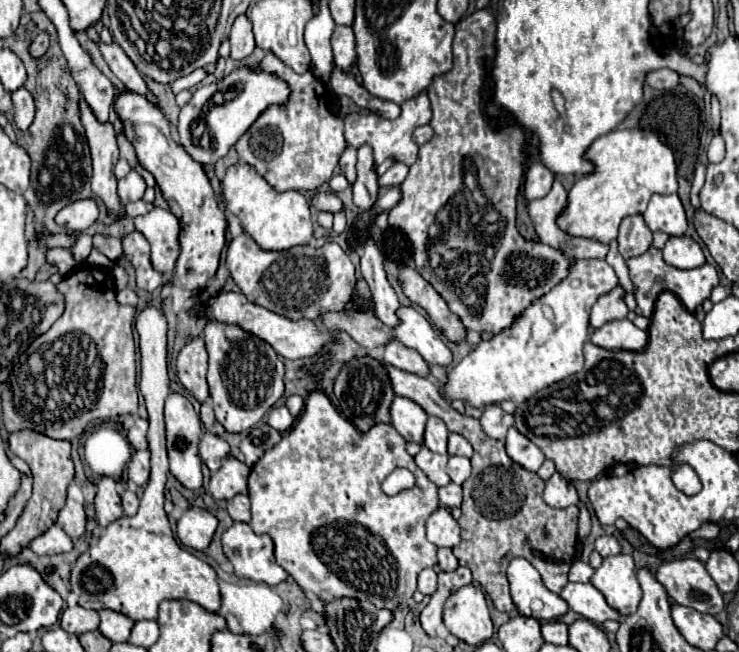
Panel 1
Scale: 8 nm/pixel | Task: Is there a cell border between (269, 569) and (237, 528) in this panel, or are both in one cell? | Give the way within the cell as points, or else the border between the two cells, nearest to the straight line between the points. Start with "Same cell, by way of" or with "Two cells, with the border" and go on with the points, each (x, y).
Same cell, by way of (250, 563), (243, 547)

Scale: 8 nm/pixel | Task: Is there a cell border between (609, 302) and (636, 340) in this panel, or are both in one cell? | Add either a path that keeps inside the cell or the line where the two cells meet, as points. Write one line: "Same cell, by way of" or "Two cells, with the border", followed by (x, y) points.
Two cells, with the border (591, 329), (599, 329), (600, 327), (602, 327), (602, 325), (604, 325), (604, 323), (608, 323), (608, 321), (627, 318)

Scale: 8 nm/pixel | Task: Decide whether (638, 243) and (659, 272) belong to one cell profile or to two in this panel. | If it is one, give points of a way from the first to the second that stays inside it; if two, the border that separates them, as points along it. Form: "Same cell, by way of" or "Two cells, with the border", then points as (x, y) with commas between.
Two cells, with the border (626, 260), (630, 259), (630, 257), (637, 257), (638, 255), (642, 255), (642, 253), (648, 251), (648, 249), (652, 246)

